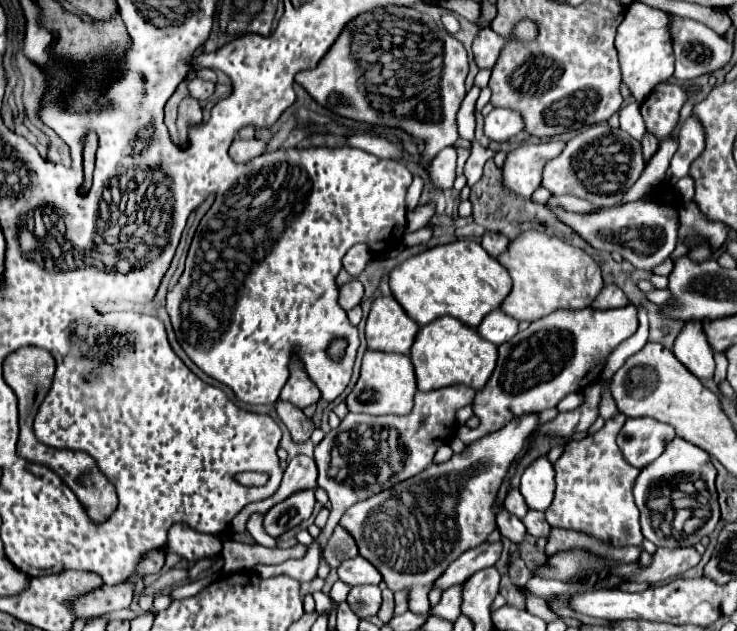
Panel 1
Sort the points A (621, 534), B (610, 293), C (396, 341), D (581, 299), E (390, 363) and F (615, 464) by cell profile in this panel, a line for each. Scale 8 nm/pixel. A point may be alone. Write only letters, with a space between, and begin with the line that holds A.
A F
B
C
D
E

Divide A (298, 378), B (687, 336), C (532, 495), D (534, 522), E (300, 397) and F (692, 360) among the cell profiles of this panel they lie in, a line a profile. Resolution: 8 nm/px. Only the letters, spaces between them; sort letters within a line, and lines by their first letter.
A E
B F
C
D

